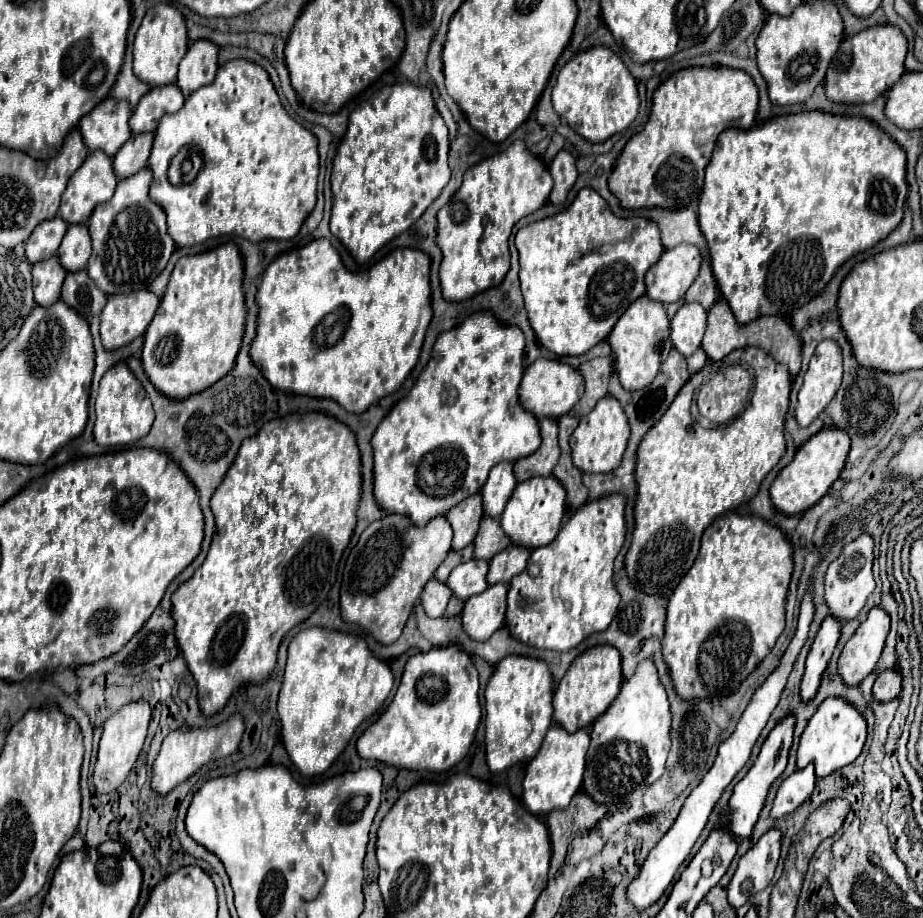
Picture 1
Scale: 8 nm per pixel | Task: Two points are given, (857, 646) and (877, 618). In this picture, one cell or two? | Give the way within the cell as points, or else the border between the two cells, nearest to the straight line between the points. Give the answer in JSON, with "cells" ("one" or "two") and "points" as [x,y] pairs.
{"cells":"one","points":[[868,633]]}

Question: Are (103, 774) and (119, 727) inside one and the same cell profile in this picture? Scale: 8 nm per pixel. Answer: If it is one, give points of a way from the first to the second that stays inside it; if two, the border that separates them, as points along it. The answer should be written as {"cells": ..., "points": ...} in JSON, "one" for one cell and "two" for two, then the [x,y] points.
{"cells":"one","points":[[104,749]]}

